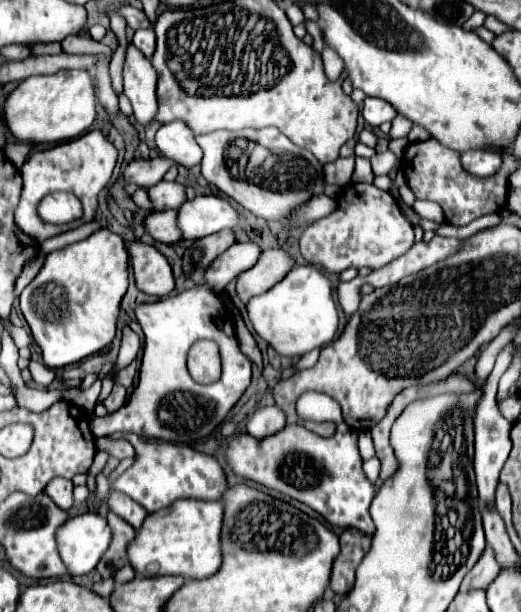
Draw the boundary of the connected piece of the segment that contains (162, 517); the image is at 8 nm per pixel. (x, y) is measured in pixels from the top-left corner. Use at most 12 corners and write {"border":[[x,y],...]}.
{"border":[[177,500],[129,544],[139,576],[213,576],[223,500]]}

